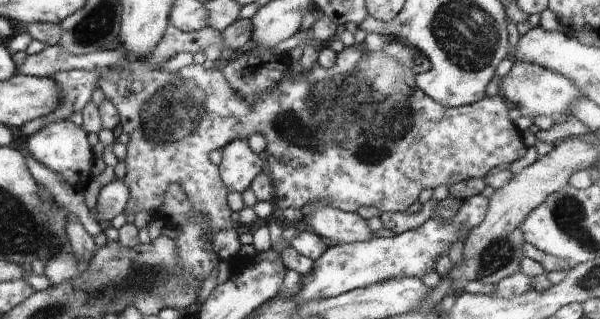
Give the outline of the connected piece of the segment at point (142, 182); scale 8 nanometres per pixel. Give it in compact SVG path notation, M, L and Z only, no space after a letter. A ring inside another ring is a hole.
M368 33L363 42L355 43L353 46L345 47L339 54L336 64L331 68L324 68L319 63L316 63L310 71L301 71L296 67L296 73L288 75L279 84L278 88L273 93L264 94L254 103L248 103L244 98L241 98L227 82L223 76L220 68L213 69L204 68L199 63L191 63L182 69L171 72L165 70L162 66L151 67L147 61L129 58L125 52L119 48L115 50L93 51L85 54L71 54L65 47L61 45L48 45L45 49L34 55L27 55L23 63L16 67L16 73L22 75L29 75L32 77L52 77L53 74L59 71L68 71L71 69L79 69L86 71L93 71L98 73L98 87L104 92L105 96L115 105L120 116L120 124L118 131L125 132L129 135L129 143L126 145L127 155L124 159L126 175L122 178L124 183L128 186L130 197L126 204L124 214L137 214L138 212L147 212L153 220L165 219L164 214L164 194L170 185L174 183L179 185L180 189L188 196L192 206L192 219L183 221L180 226L175 224L173 227L167 225L166 232L169 232L176 242L176 253L180 262L180 270L185 279L190 279L195 283L201 283L203 280L217 269L219 258L214 253L212 247L212 240L214 234L220 230L229 230L236 228L236 225L231 221L231 214L233 211L229 208L227 195L227 187L223 184L221 175L219 174L219 167L209 160L209 153L215 149L222 149L228 142L239 137L247 137L254 132L260 132L267 139L267 148L264 154L267 160L267 168L270 179L273 183L274 197L272 202L275 206L286 209L294 208L301 210L307 202L321 198L323 200L334 202L334 206L342 211L357 212L359 206L375 206L379 210L391 212L406 212L407 208L418 200L421 190L424 188L435 188L437 186L453 186L453 184L467 179L483 179L484 176L495 166L499 164L513 163L515 160L525 156L527 147L523 144L521 131L515 126L515 123L509 119L508 109L503 102L503 98L498 94L493 97L487 95L480 101L474 102L470 105L461 105L458 107L446 107L438 102L435 102L431 97L428 97L424 92L418 89L416 85L416 76L423 73L430 67L430 60L427 55L414 46L407 45L395 37L388 37L379 33Z

